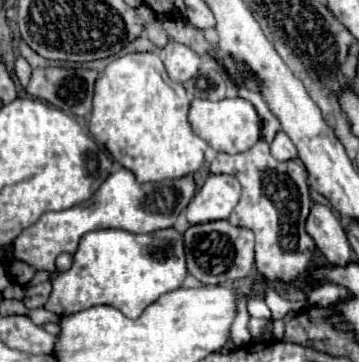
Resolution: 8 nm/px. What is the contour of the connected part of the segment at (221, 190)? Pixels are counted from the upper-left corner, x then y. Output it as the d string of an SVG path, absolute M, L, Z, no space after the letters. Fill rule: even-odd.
M218 174L210 176L204 186L196 192L186 208L190 224L206 224L226 220L240 200L240 184L234 176Z

